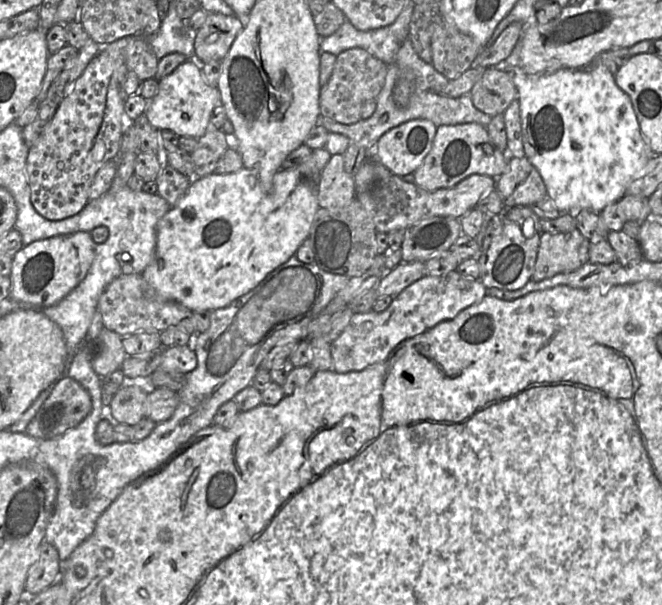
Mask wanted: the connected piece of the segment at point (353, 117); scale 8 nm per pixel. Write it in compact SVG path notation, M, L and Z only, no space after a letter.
M351 48L336 56L336 62L328 83L321 87L320 117L341 124L354 124L361 120L363 105L376 100L381 92L388 65L362 48Z

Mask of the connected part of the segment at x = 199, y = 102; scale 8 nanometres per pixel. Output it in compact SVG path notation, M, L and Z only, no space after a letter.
M193 58L179 65L171 74L159 80L159 90L155 97L148 100L145 116L157 130L170 130L179 136L202 137L210 122L213 111L222 105L217 87L209 85L200 70L203 63Z

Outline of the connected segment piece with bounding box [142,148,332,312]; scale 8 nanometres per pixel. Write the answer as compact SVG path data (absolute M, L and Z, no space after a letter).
M325 148L312 150L310 157L299 167L287 171L279 170L273 178L272 192L264 192L255 172L247 168L242 168L229 174L219 175L213 173L203 178L193 180L178 203L174 207L171 207L157 224L155 254L151 263L142 273L144 279L160 296L176 301L190 309L192 312L206 312L225 308L236 299L247 294L263 281L269 273L295 255L299 246L309 237L314 216L319 209L318 190L320 176L331 156L332 155Z

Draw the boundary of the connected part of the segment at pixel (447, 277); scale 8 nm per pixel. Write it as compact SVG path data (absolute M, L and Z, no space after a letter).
M456 270L442 276L425 275L395 296L385 311L375 313L371 310L353 315L341 335L332 342L333 370L338 373L361 371L383 361L404 340L420 335L442 321L453 319L486 295L487 288L479 279L465 278Z

